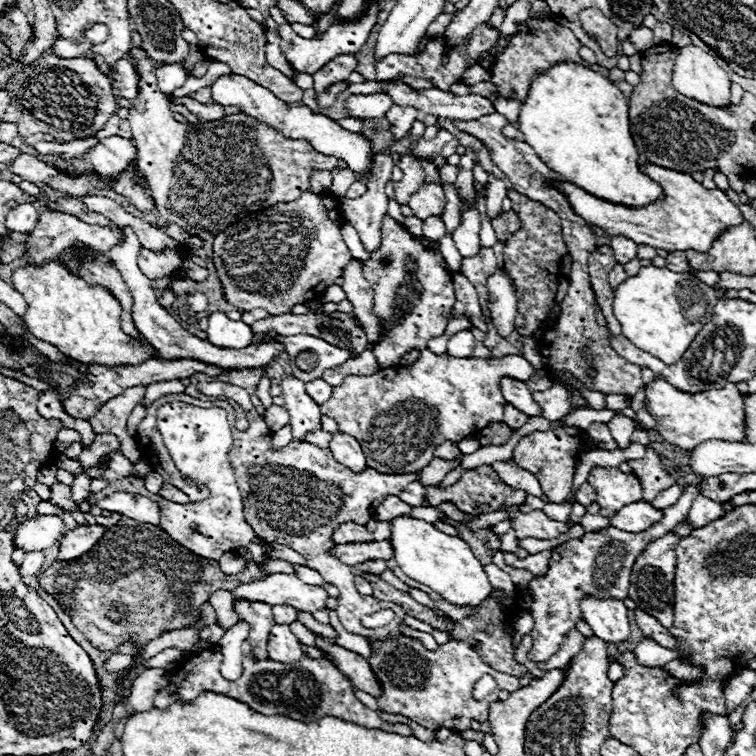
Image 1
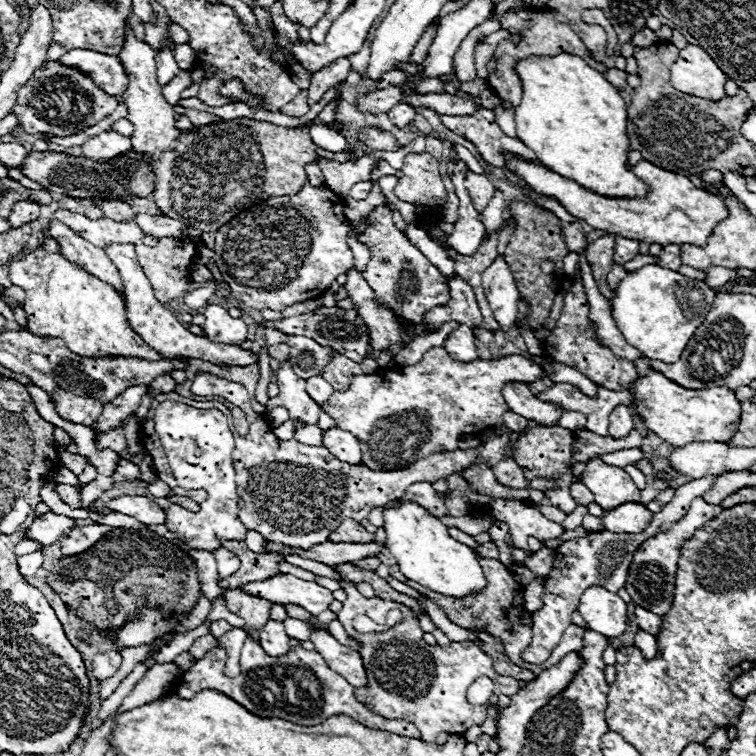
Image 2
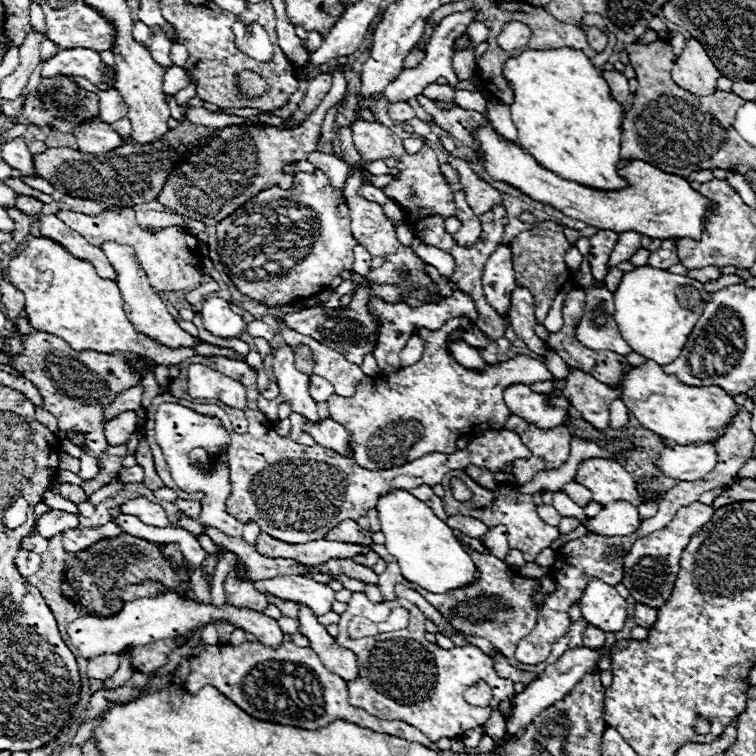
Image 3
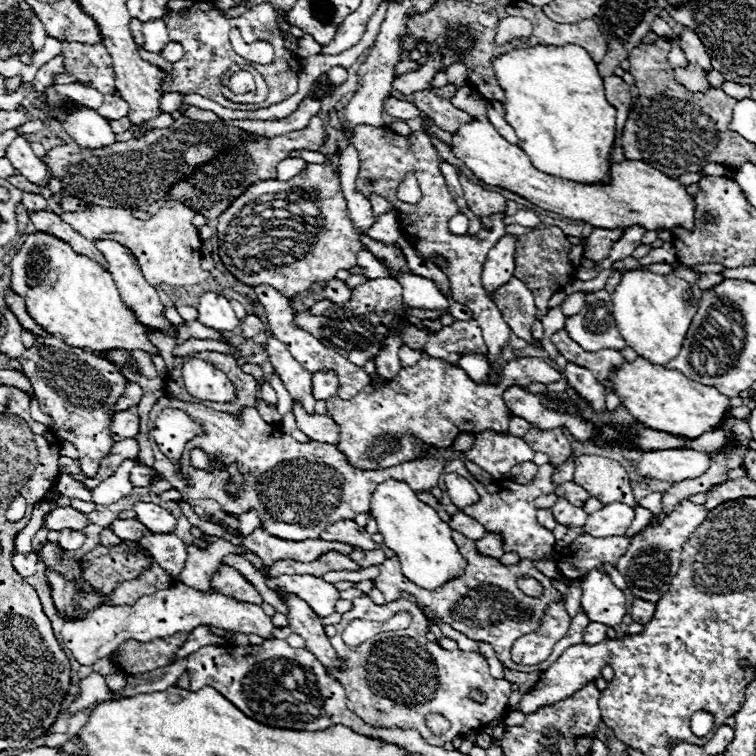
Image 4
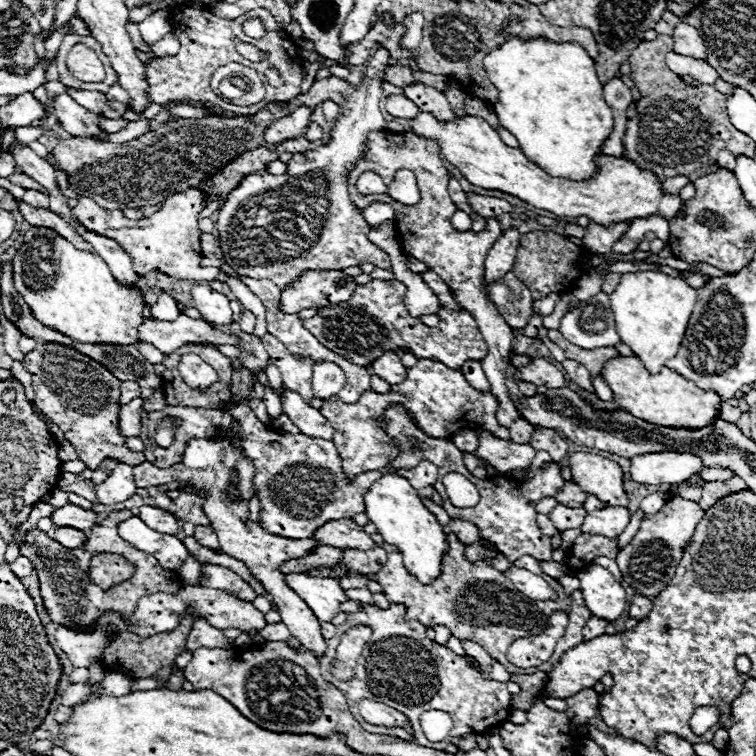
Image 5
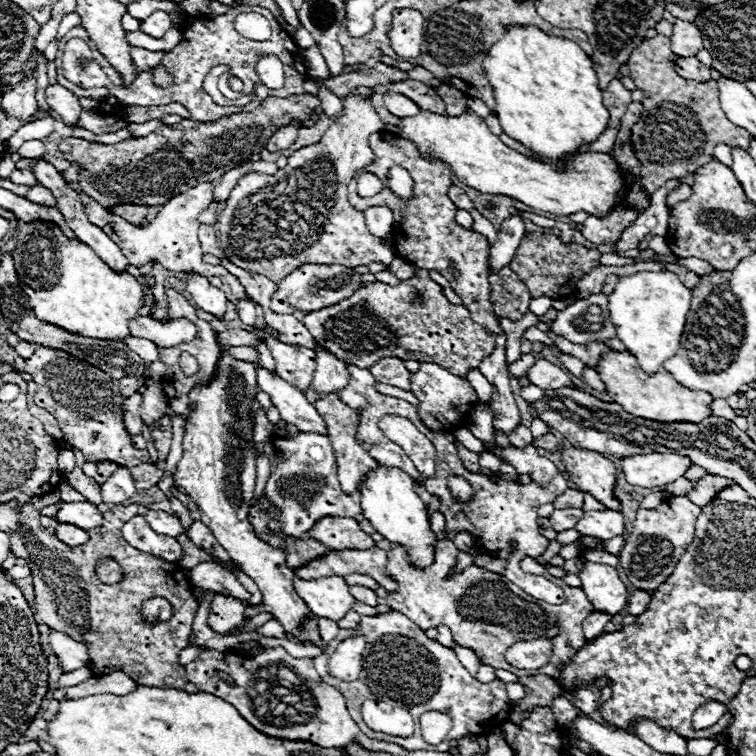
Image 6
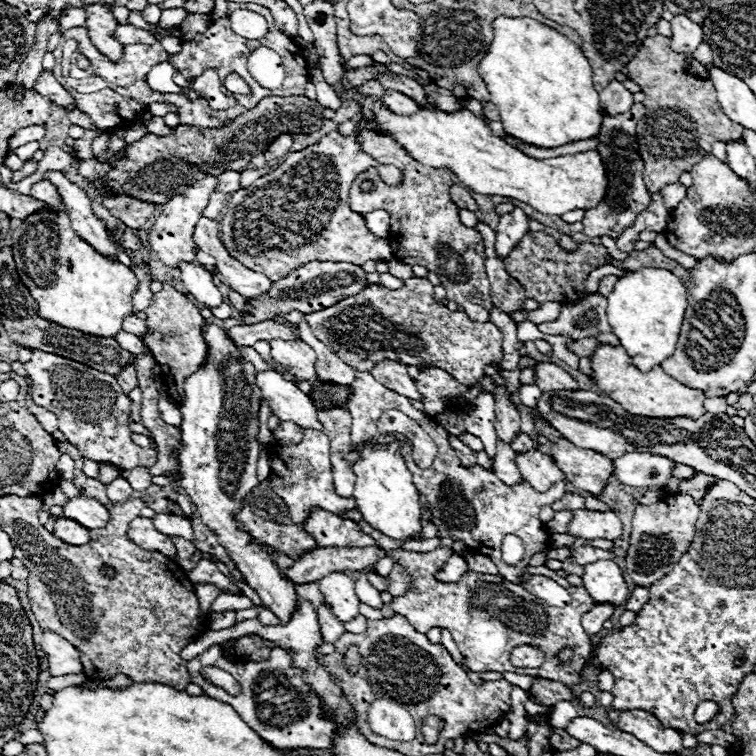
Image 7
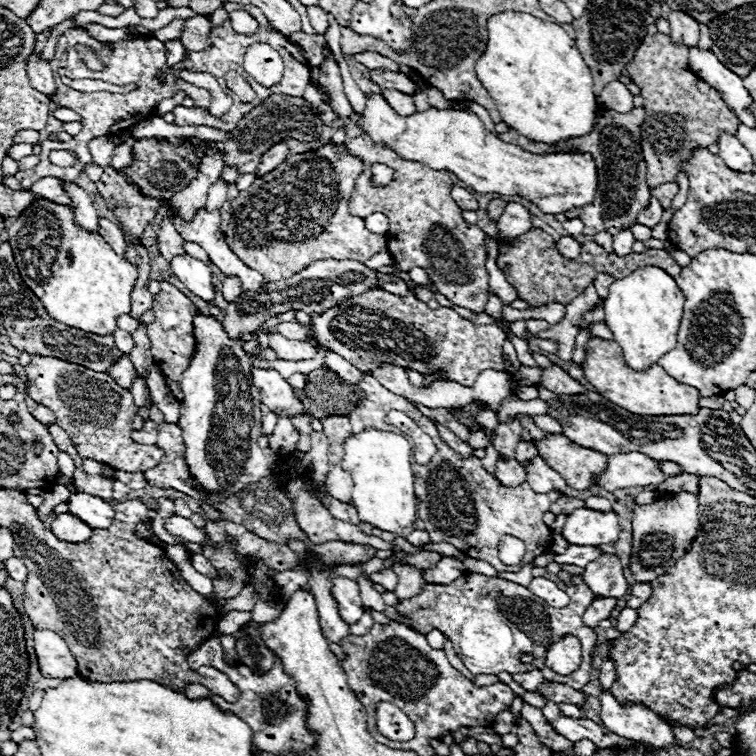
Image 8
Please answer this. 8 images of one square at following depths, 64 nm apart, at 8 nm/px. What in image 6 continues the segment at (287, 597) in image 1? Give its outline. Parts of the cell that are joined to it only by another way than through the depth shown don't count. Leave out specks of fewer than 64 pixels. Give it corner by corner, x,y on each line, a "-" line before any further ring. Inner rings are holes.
328,576
318,580
294,578
294,586
298,590
298,596
318,618
324,616
340,620
352,610
352,604
356,602
350,594
350,586
342,576

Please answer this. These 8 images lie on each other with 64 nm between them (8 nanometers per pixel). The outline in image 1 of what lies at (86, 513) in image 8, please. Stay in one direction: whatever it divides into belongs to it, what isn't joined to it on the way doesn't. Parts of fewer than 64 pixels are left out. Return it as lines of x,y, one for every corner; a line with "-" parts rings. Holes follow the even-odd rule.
36,516
34,520
28,520
26,524
16,528
14,544
24,552
44,550
60,540
64,528
66,524
60,516

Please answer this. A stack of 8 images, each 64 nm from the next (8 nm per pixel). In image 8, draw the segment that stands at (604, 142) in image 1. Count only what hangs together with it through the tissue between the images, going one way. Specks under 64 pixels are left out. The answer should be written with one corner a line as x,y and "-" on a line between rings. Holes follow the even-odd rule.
498,12
488,18
488,42
484,54
476,62
476,74
482,86
486,86
492,96
502,120
526,134
530,140
554,144
562,138
588,134
594,128
594,112
596,112
596,96
592,92
592,74
586,66
582,54
578,52
574,40
552,22
544,22
526,12

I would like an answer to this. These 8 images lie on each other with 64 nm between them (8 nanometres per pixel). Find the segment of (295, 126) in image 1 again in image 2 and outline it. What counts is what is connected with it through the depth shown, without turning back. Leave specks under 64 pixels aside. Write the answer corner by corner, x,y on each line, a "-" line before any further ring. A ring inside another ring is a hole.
230,80
230,82
226,82
224,86
222,86
222,90
220,90
220,94
224,94
224,96
230,96
230,98
242,98
244,96
244,90
242,90
242,84
238,82
238,80
-
316,124
310,128
310,134
312,134
312,140
316,146
324,148
324,150
330,150
330,152
342,152
342,150
348,150
348,144
346,144
346,138
338,132
332,132
330,128
326,128
326,124

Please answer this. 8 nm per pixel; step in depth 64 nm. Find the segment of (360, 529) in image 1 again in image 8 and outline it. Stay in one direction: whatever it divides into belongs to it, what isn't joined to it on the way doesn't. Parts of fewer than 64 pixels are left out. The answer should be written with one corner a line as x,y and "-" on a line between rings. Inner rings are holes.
296,480
296,482
286,482
286,484
284,484
284,492
286,492
286,496
294,502
294,518
296,518
296,524
298,524
300,530
310,538
310,542
314,542
314,544
324,544
324,542
330,542
330,540
340,540
340,542
368,544
368,546
372,546
372,548
376,548
376,550
392,550
392,544
388,544
386,540
382,540
382,538
378,538
378,536
368,536
368,534
360,532
358,526
334,518
334,516
320,504
320,500
314,496
314,492
308,490
308,486
306,486
304,482
300,482
300,480

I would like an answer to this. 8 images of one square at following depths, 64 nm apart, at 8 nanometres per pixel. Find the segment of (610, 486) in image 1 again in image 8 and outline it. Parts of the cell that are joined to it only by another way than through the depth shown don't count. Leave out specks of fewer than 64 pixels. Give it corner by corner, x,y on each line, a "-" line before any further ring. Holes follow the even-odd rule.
548,434
530,442
536,446
538,454
542,454
542,460
562,474
566,484
574,490
588,490
592,474
606,470
608,458
604,454
578,446
562,434

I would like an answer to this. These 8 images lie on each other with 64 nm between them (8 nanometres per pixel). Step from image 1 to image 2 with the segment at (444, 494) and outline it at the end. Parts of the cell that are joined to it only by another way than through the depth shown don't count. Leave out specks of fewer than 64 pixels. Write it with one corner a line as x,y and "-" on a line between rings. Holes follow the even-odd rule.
470,466
464,470
464,478
474,486
478,492
490,494
492,498
528,498
528,490
516,490
502,486
488,466

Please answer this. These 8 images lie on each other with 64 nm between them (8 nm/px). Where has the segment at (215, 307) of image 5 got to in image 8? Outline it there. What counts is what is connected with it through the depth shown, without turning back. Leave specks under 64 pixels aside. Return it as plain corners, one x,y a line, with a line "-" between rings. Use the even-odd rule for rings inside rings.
182,254
172,258
170,262
172,272
188,286
190,292
200,296
202,300
214,300
214,284
212,284
212,270
202,260
192,258
190,254

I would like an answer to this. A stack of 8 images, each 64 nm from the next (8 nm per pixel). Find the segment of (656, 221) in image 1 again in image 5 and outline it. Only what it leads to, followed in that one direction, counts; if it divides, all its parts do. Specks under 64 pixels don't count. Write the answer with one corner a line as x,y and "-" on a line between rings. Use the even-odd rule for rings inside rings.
420,112
410,120
410,130
416,136
434,140
440,146
440,152
446,160
460,170
460,174
474,186
486,190
500,190
512,194
536,208
550,210
558,216
586,216
598,224
644,218
646,214
662,214
668,220
676,216
682,206
678,194
664,196
662,182
656,180
652,172
642,172
634,162
614,156
596,156
598,172
586,180
558,178
544,172
540,166
530,162
522,150
506,146
498,132
490,128
480,116
462,116
450,122
440,122
430,112

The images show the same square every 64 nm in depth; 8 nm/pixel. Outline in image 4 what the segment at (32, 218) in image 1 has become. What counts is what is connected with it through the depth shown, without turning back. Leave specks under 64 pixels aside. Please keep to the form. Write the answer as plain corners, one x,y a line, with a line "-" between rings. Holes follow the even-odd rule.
30,192
22,194
22,204
26,206
26,210
46,210
48,208
48,202
40,194
30,194

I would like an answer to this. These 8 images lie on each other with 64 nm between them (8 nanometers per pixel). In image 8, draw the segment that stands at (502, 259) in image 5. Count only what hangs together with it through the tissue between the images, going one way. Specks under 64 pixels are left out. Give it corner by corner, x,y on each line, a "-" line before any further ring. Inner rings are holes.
508,202
504,208
504,214
498,222
498,234
500,238
516,238
518,234
524,234
532,228
532,214
526,206
520,202

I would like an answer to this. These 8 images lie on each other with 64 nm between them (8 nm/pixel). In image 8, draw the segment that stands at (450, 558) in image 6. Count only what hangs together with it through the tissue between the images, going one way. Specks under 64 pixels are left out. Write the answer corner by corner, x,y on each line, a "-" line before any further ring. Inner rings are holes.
416,552
416,554
410,554
410,556
406,558
406,562
408,562
410,566
416,566
418,570
424,570
424,568
434,566
440,558
442,558
442,556
440,556
438,552
-
532,568
534,578
546,578
558,584
570,596
570,604
566,608
552,608
542,598
534,596
528,588
508,582
502,578
490,578
478,573
467,573
449,585
428,584
424,582
422,592
410,600
400,600
396,604
398,612
412,618
412,624
418,632
428,634
430,630
440,630
454,646
456,654
462,658
464,666
476,674
520,674
530,672
534,668
544,670
544,680
568,684
576,690
590,682
590,664
596,648
596,632
594,628
582,622
582,614
594,600
594,592
582,582
580,586
568,586
558,582
560,578
548,574
546,568
-
564,634
572,634
582,642
582,664
570,676
560,676
550,668
544,668
544,650
550,642
560,640
-
520,654
530,654
534,658
532,664
524,664

